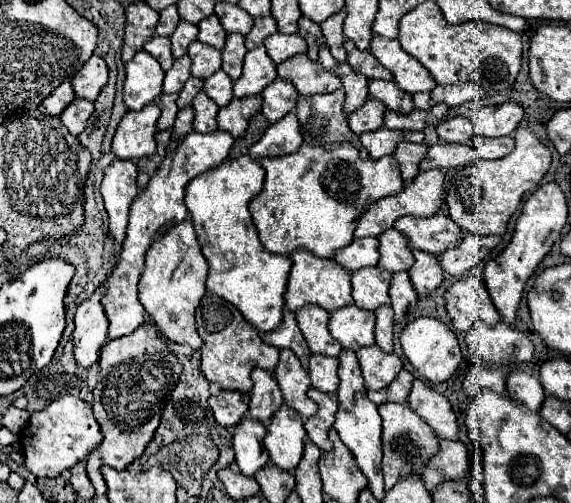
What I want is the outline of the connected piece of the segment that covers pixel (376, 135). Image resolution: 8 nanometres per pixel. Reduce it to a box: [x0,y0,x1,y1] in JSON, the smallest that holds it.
[361,129,423,159]

